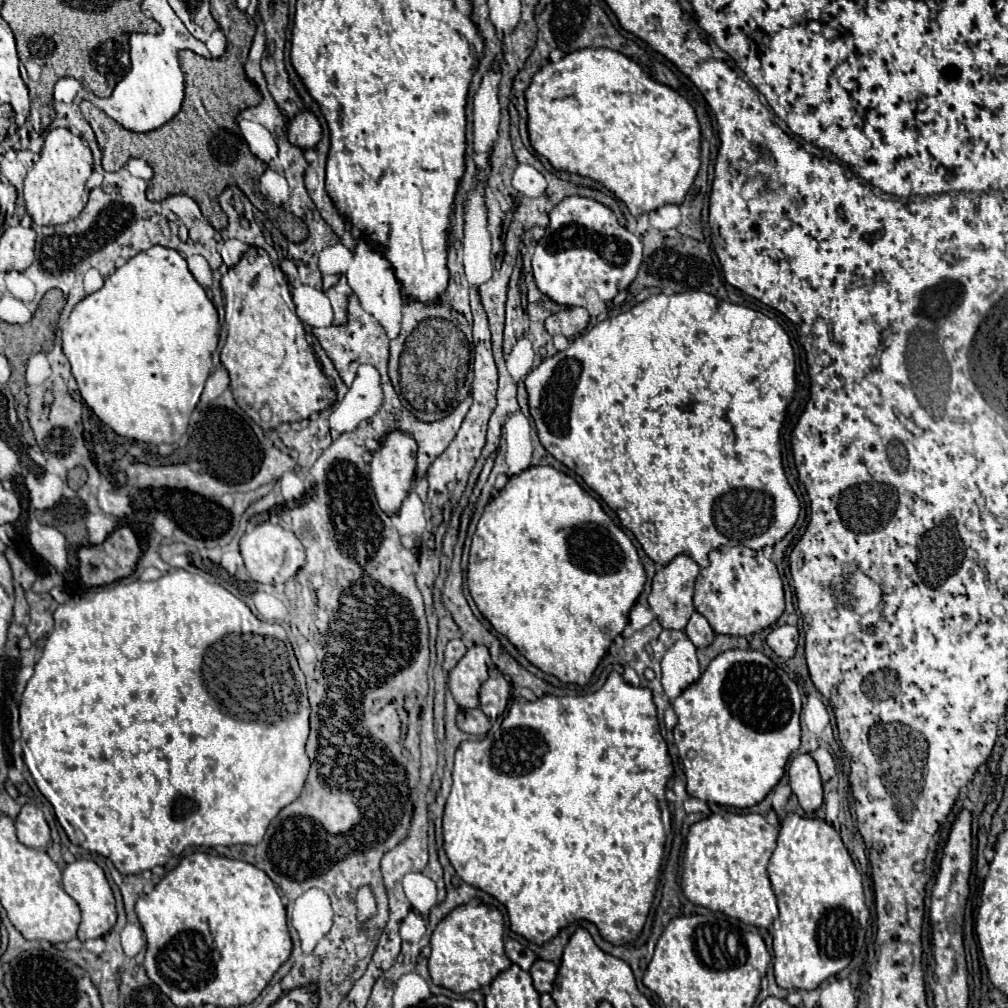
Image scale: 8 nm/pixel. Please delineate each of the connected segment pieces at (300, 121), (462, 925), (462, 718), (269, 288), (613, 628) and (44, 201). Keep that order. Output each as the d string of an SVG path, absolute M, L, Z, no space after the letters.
M302 110L288 124L288 140L298 148L314 148L320 136L320 122L310 110Z
M464 904L454 908L430 936L430 958L428 970L436 986L448 988L456 994L486 988L500 972L512 962L504 954L504 918L496 908L484 904Z
M480 708L460 710L456 716L456 722L458 722L460 730L464 730L468 734L476 734L476 736L484 736L490 730L490 720Z
M250 248L220 282L225 298L226 323L223 324L220 335L227 335L220 358L230 374L230 390L236 404L240 404L240 408L248 416L252 416L252 420L256 420L256 424L260 424L260 428L264 430L272 430L282 422L306 420L314 412L330 408L336 400L336 392L330 388L324 372L316 366L314 350L308 344L306 330L296 314L286 277L279 271L279 268L272 266L266 250Z
M530 466L522 474L508 478L506 486L498 492L498 496L488 502L488 506L476 526L476 532L472 536L470 562L468 562L468 590L470 590L478 610L494 626L494 630L500 632L502 636L506 636L530 664L540 668L544 674L556 676L560 682L566 682L566 684L584 686L590 682L594 670L602 662L602 658L608 652L614 638L624 632L630 610L636 604L644 584L646 584L646 572L640 564L640 558L638 558L638 552L636 552L632 540L624 534L624 530L620 526L616 526L612 522L612 518L602 510L602 506L598 504L596 498L592 498L572 476L562 474L562 472L554 470L552 466Z
M54 128L44 142L40 160L30 168L24 180L26 210L34 224L58 226L74 220L88 202L86 180L92 174L92 152L88 144L68 128Z

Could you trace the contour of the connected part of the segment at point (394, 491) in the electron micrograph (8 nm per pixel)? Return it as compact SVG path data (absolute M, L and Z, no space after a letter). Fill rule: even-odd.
M398 428L388 432L382 438L380 448L372 454L372 462L370 462L372 488L374 488L374 494L376 494L380 508L386 514L396 514L400 510L402 500L410 492L414 472L416 472L416 442L414 442L414 438L408 432L400 432Z

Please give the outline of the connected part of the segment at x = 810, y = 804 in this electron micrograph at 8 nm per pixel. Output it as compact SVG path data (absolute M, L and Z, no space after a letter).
M810 754L794 756L788 768L788 778L800 806L808 814L818 810L822 804L822 780L814 758Z

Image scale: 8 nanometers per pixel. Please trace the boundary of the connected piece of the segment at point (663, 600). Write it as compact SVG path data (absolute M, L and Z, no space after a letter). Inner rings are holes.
M676 556L670 564L666 564L664 568L656 570L656 576L652 580L652 592L648 596L648 604L652 608L652 612L656 614L658 622L662 628L668 630L684 630L688 618L694 612L694 604L692 604L692 594L694 594L694 582L698 576L700 566L690 558L690 556Z

